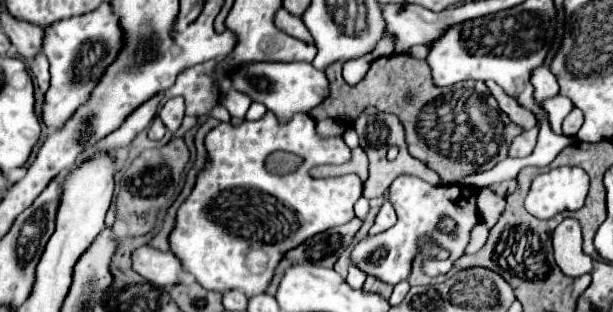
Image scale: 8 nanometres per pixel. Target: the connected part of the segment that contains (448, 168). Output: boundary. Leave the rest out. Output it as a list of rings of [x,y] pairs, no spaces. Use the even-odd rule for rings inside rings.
[[[392,54],[374,60],[364,80],[356,86],[348,86],[344,82],[342,62],[330,64],[324,70],[324,74],[330,80],[330,96],[310,112],[310,116],[316,118],[316,122],[326,120],[330,116],[344,124],[354,124],[356,118],[368,106],[390,112],[398,116],[406,130],[408,152],[420,162],[426,162],[428,168],[432,168],[438,174],[484,172],[506,156],[510,140],[516,136],[516,126],[508,120],[508,116],[500,108],[496,108],[498,116],[492,118],[492,112],[488,112],[488,108],[480,104],[480,96],[476,96],[476,92],[468,92],[468,90],[488,90],[482,82],[468,80],[454,84],[452,88],[436,88],[436,84],[432,84],[428,62],[412,58],[408,54]]]

